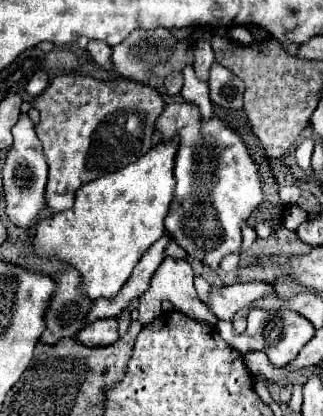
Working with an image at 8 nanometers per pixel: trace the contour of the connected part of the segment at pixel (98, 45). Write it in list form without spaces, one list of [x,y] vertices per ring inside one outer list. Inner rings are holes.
[[[90,41],[86,49],[102,69],[112,69],[112,49],[104,45],[104,41]]]

